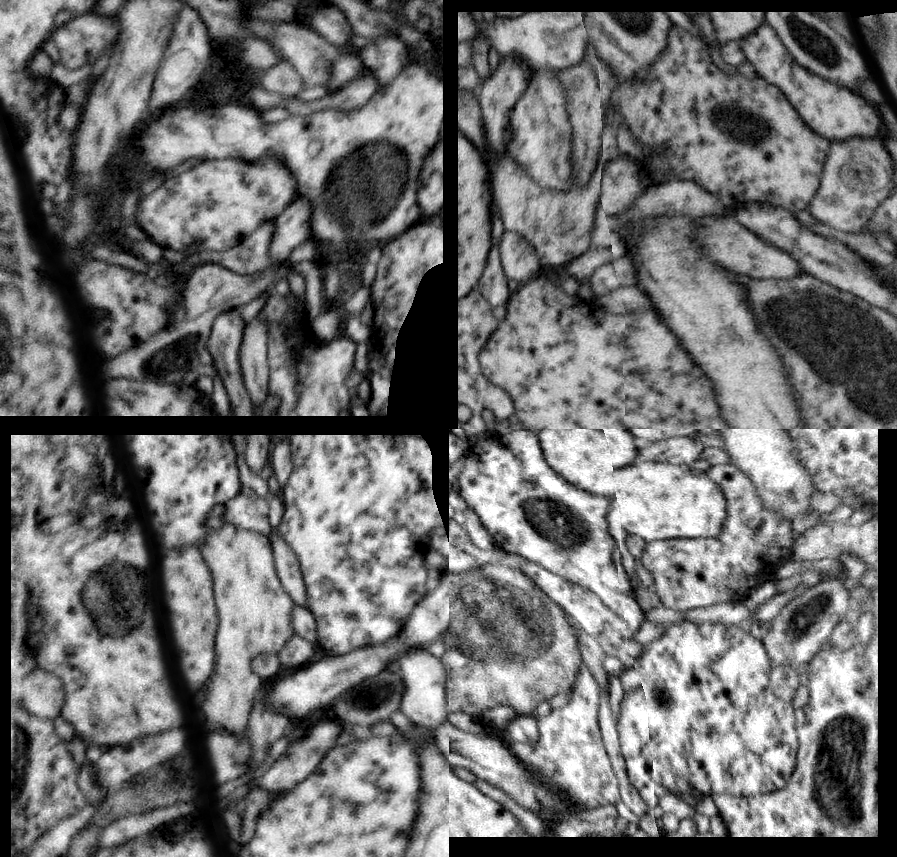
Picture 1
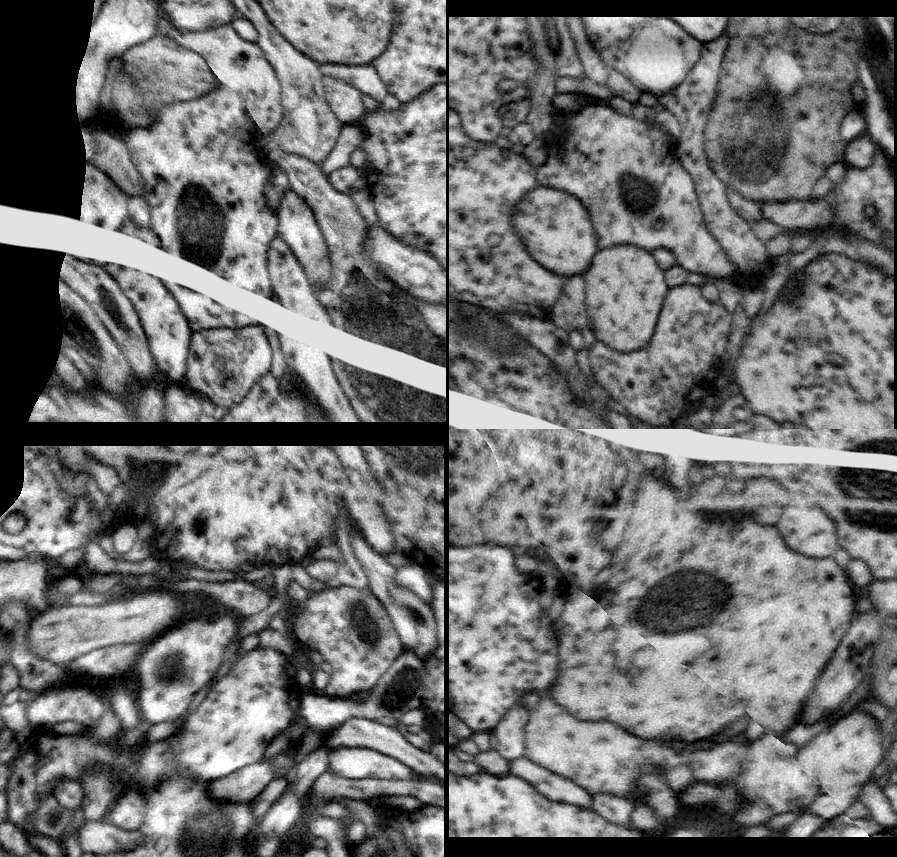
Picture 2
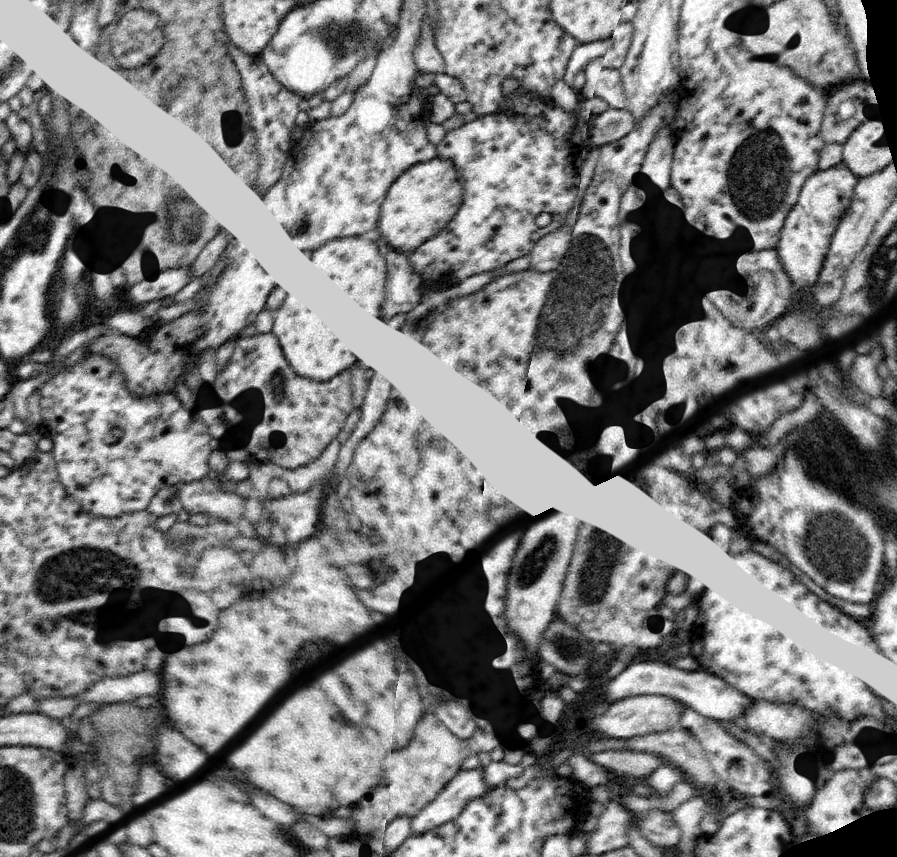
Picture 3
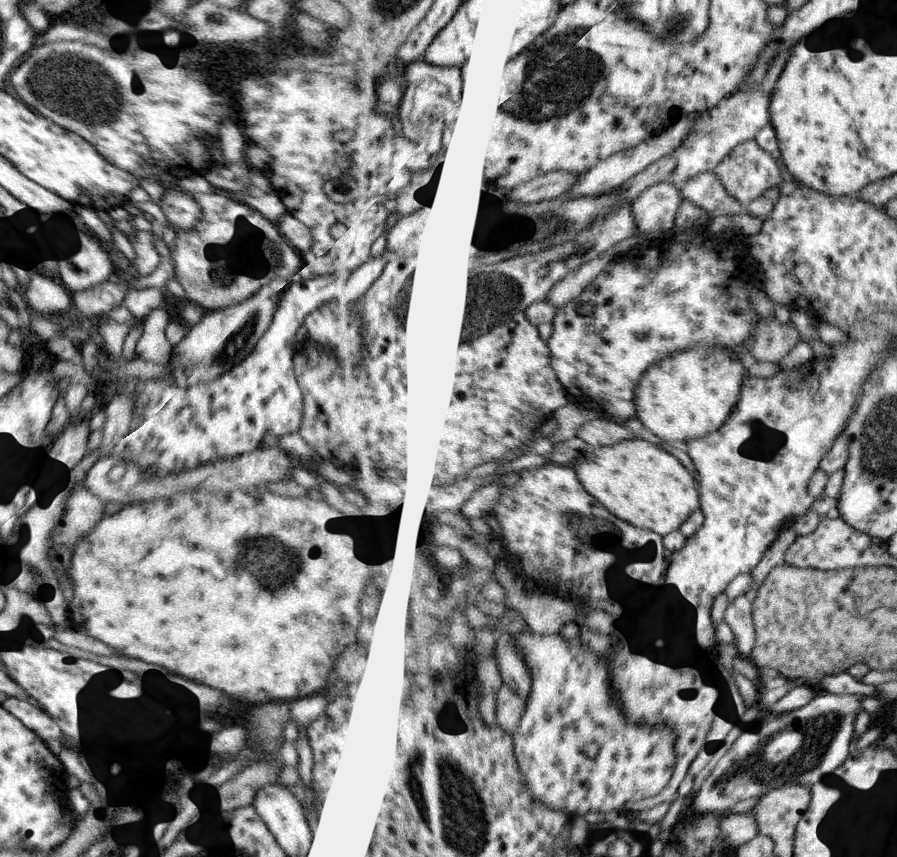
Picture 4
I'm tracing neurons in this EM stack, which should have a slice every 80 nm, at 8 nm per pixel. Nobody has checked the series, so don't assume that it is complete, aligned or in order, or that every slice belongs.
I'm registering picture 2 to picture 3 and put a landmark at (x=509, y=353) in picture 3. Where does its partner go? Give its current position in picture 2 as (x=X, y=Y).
(x=480, y=390)

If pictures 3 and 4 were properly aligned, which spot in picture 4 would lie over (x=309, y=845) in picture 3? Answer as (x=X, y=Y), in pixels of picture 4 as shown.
(x=54, y=641)

